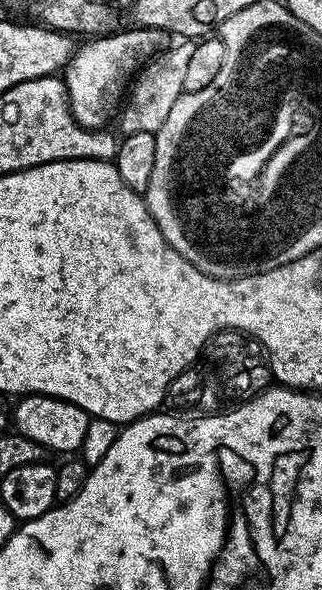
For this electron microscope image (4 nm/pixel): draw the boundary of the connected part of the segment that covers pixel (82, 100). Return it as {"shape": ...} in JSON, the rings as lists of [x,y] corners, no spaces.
{"shape":[[[130,28],[122,34],[110,32],[93,36],[76,47],[75,53],[63,70],[63,81],[69,93],[69,107],[75,120],[88,130],[108,127],[109,121],[118,117],[123,106],[121,93],[125,85],[134,81],[135,75],[154,55],[162,52],[171,42],[164,30]]]}

